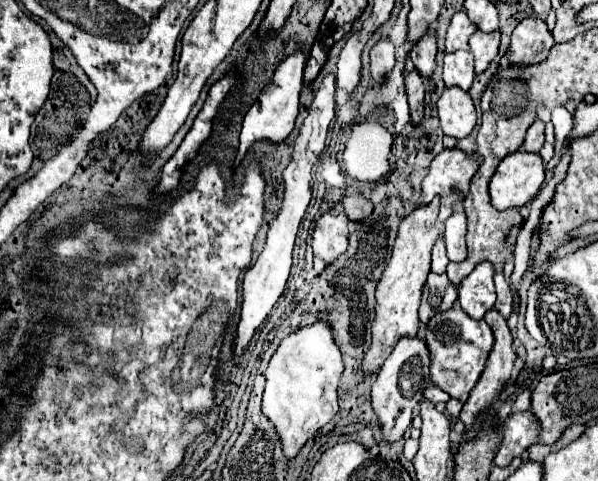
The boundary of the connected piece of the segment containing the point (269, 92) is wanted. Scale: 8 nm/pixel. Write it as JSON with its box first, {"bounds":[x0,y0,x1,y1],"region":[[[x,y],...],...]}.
{"bounds":[235,47,305,165],"region":[[[297,47],[295,53],[287,55],[275,69],[273,77],[269,79],[269,83],[263,87],[261,95],[257,97],[257,101],[253,103],[253,107],[249,109],[249,113],[245,115],[243,121],[243,129],[241,129],[241,145],[237,151],[237,161],[235,165],[241,163],[241,159],[245,157],[245,153],[249,151],[249,147],[261,139],[269,139],[273,143],[279,143],[283,139],[287,139],[287,135],[293,131],[295,119],[299,115],[299,93],[303,89],[303,67],[305,67],[305,49]]]}

